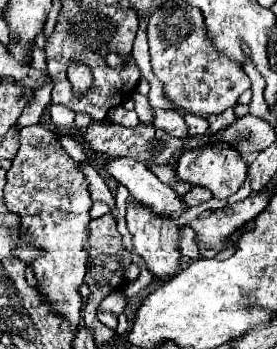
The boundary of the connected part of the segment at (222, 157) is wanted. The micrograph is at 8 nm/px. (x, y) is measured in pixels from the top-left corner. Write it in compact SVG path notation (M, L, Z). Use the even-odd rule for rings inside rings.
M224 142L204 144L202 148L188 148L176 164L176 176L180 180L184 180L192 186L204 186L204 188L212 190L214 198L218 198L218 200L232 196L244 184L246 172L248 172L248 164L244 162L244 158Z

